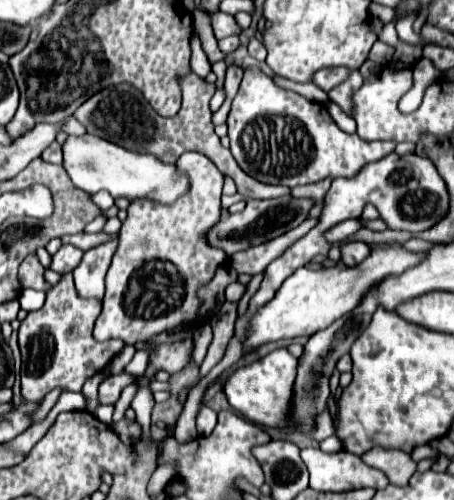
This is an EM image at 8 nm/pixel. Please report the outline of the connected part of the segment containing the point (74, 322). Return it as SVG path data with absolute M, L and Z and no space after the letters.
M62 274L60 282L46 292L46 302L40 310L28 312L18 330L18 342L22 352L22 398L42 400L50 390L62 386L70 392L80 392L86 378L104 370L106 364L124 346L122 340L96 342L92 328L100 312L100 302L86 302L78 298L72 282L72 274Z

